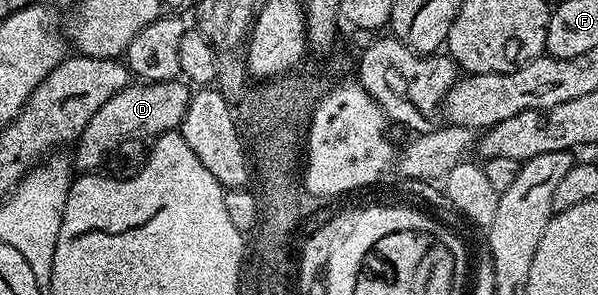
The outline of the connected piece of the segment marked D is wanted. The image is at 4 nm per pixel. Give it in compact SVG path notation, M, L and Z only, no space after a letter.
M180 79L130 83L125 89L118 91L118 95L106 99L106 103L98 107L98 111L94 111L94 119L86 123L86 127L76 138L75 168L77 165L80 171L99 170L101 168L99 165L119 147L120 141L128 141L131 137L155 139L161 133L179 130L182 119L186 115L189 96L189 86Z

